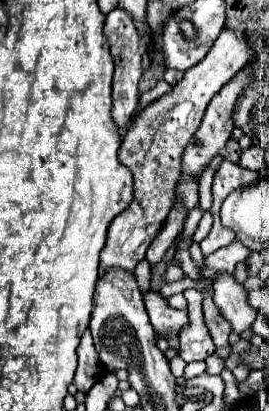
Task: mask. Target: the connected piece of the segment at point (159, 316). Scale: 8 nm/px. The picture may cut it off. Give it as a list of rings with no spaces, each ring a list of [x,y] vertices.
[[[149,290],[148,294],[144,296],[144,304],[156,336],[166,338],[170,348],[178,350],[180,342],[178,342],[176,334],[182,330],[184,324],[188,324],[188,312],[170,308],[166,304],[166,298],[162,298],[160,294],[156,294],[152,290]]]

